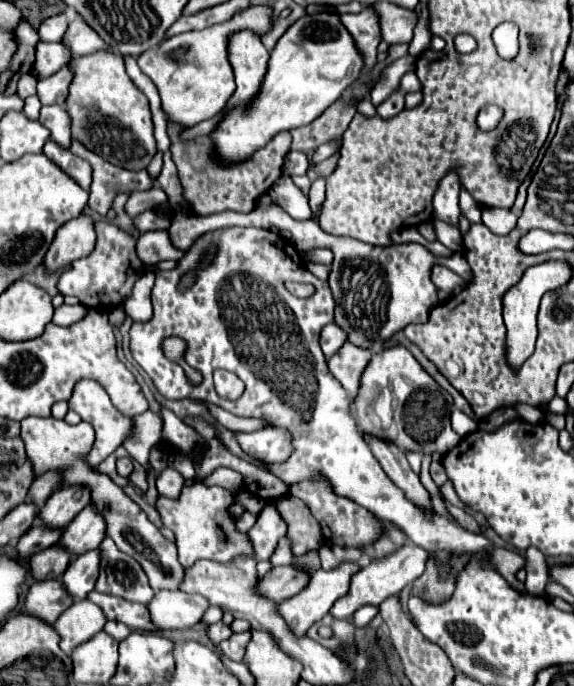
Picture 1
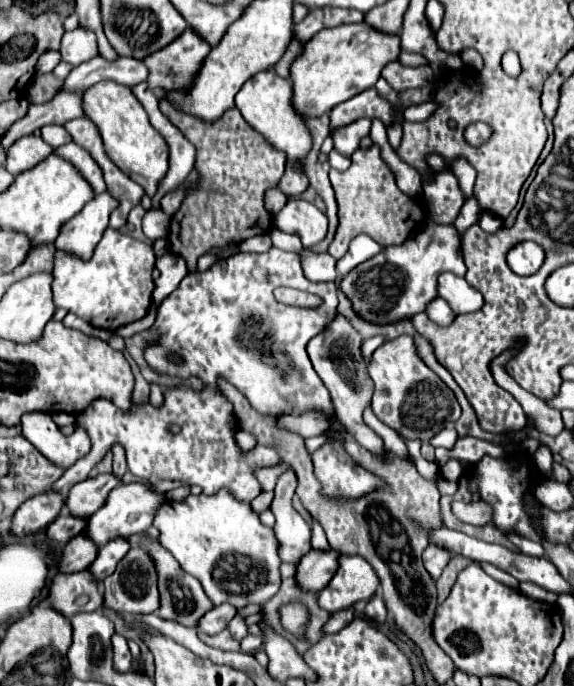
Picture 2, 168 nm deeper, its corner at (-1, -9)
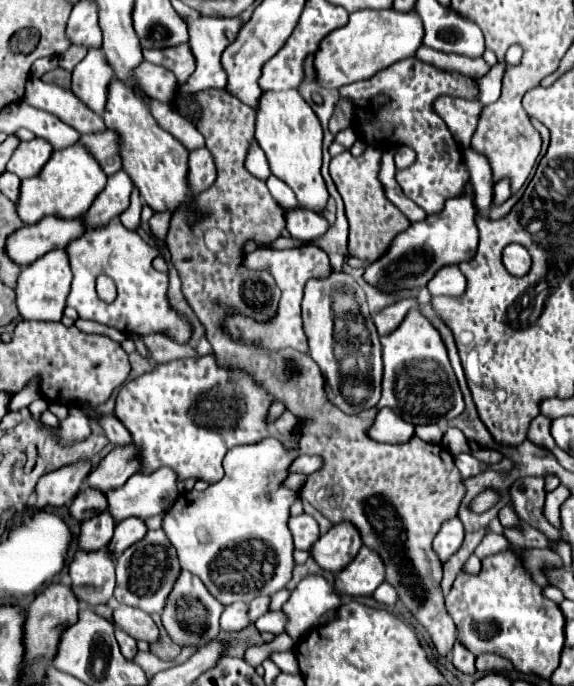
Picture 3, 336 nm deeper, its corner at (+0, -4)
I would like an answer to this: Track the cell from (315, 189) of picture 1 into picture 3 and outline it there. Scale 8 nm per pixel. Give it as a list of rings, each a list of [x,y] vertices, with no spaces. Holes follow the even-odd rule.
[[[349,127],[345,130],[342,130],[335,136],[335,141],[343,145],[347,150],[353,146],[357,139],[358,134],[354,127]]]

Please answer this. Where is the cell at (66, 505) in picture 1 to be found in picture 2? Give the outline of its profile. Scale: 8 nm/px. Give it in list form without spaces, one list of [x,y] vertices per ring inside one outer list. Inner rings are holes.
[[[114,473],[88,477],[86,481],[76,483],[70,489],[66,497],[66,507],[70,509],[70,513],[78,513],[78,517],[90,517],[106,503],[108,493],[120,483],[122,479],[116,477]]]

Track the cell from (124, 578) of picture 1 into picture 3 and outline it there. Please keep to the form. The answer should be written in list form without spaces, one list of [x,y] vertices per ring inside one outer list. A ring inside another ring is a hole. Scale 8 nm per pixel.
[[[151,530],[141,542],[129,546],[123,554],[115,558],[115,568],[117,568],[117,586],[113,594],[115,600],[125,606],[141,608],[147,614],[155,614],[163,610],[171,586],[181,570],[177,554],[163,530]]]

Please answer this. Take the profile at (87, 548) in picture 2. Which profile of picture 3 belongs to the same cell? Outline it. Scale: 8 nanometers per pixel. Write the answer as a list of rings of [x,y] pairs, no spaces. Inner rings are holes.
[[[109,512],[97,514],[95,518],[83,522],[79,540],[77,540],[79,550],[97,552],[97,550],[105,548],[113,538],[113,528],[115,528],[115,520],[109,516]]]

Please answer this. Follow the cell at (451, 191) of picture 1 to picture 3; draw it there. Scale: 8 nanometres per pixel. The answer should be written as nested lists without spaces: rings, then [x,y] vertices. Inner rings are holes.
[[[409,58],[409,60],[399,60],[389,68],[383,68],[381,72],[377,72],[377,76],[369,80],[343,86],[339,94],[353,100],[355,128],[359,130],[361,138],[369,146],[385,150],[405,144],[417,152],[417,160],[409,168],[399,170],[397,174],[397,182],[407,198],[411,198],[427,214],[435,214],[441,212],[445,200],[453,196],[461,196],[461,188],[465,188],[465,184],[469,182],[469,170],[465,166],[461,146],[453,140],[447,124],[433,110],[433,100],[441,94],[473,100],[477,96],[477,88],[471,78],[459,72],[439,70],[417,58]],[[359,88],[365,92],[365,96],[359,94]],[[377,94],[387,94],[391,102],[379,110],[373,110],[371,100]]]

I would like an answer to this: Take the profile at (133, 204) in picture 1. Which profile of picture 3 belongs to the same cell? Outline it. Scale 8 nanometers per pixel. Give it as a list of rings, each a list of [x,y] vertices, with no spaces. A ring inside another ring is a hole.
[[[207,148],[193,150],[189,154],[189,192],[193,192],[195,196],[201,194],[215,182],[215,176],[217,172],[211,152]]]

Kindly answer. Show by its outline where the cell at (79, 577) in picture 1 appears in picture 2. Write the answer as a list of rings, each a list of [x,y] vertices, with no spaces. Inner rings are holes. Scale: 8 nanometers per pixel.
[[[118,537],[118,539],[112,539],[108,545],[104,545],[100,551],[98,551],[98,557],[94,561],[94,565],[90,565],[90,571],[94,573],[94,577],[98,577],[98,581],[102,581],[104,577],[112,575],[118,561],[130,551],[130,543],[126,537]]]

